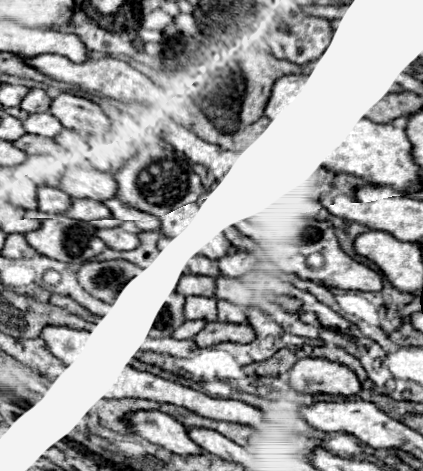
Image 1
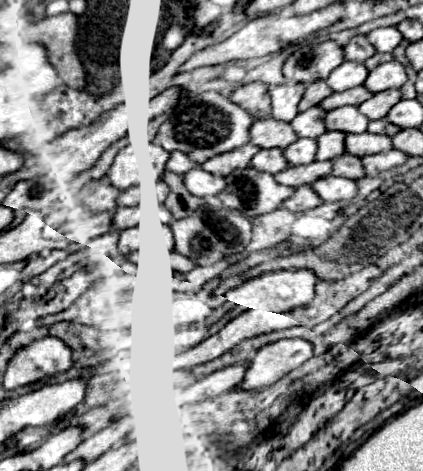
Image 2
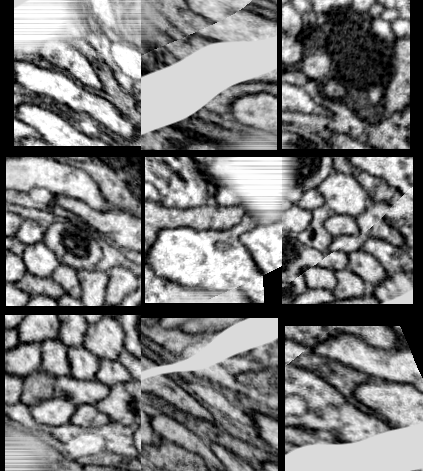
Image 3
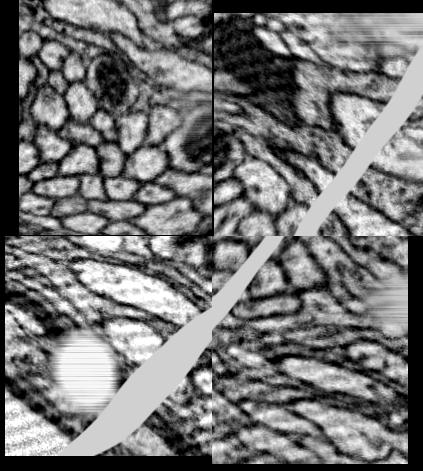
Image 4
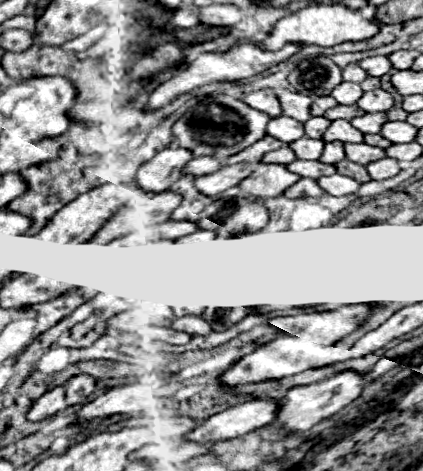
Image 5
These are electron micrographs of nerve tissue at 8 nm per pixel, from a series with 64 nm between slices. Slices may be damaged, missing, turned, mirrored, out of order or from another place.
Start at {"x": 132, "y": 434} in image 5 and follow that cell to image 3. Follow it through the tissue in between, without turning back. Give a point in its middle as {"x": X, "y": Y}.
{"x": 60, "y": 135}

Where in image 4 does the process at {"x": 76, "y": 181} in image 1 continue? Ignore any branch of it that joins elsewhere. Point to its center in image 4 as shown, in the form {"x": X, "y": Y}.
{"x": 145, "y": 165}

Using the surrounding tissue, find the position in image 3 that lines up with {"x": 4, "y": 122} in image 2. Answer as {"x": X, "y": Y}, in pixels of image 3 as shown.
{"x": 203, "y": 272}

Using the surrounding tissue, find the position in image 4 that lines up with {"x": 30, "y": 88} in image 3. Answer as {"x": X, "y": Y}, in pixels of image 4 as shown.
{"x": 328, "y": 391}

